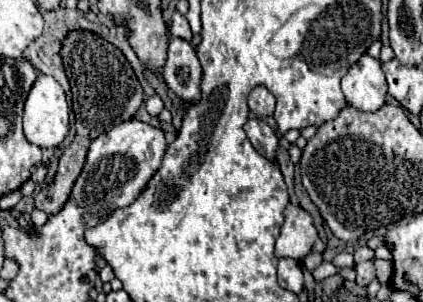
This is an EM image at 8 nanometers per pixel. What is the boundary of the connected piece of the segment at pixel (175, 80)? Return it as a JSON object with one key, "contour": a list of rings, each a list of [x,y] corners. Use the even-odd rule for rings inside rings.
{"contour":[[[171,37],[167,47],[167,61],[163,65],[163,79],[167,87],[183,101],[197,101],[201,97],[201,65],[189,41]]]}

